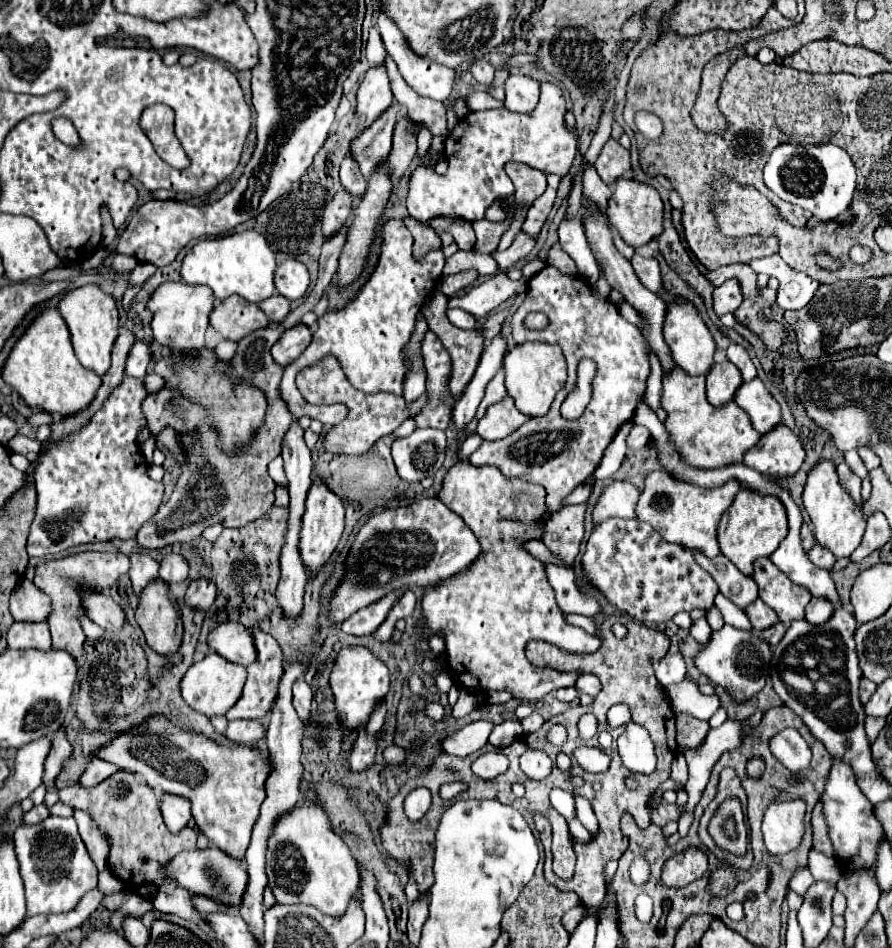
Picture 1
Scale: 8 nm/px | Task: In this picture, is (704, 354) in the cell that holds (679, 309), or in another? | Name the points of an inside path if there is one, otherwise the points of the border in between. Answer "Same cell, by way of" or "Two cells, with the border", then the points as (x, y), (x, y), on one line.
Same cell, by way of (685, 335)

